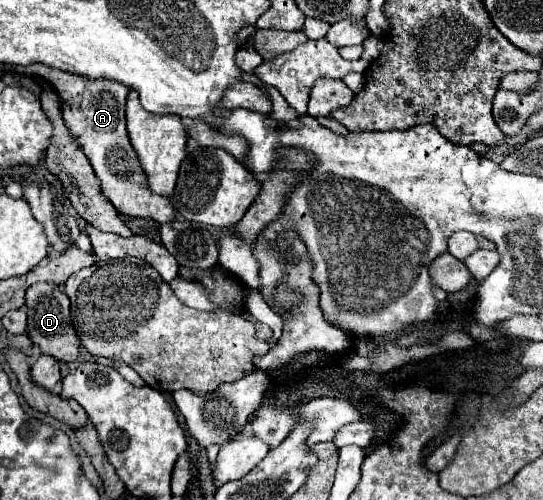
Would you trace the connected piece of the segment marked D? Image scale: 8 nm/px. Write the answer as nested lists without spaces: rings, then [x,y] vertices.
[[[55,282],[33,284],[27,290],[25,306],[27,306],[27,314],[29,314],[27,334],[29,334],[31,342],[39,344],[43,354],[55,356],[57,360],[63,360],[63,362],[75,362],[79,356],[79,338],[77,338],[77,332],[73,332],[69,298],[63,292],[63,288]]]

